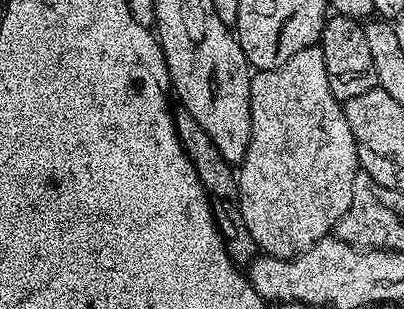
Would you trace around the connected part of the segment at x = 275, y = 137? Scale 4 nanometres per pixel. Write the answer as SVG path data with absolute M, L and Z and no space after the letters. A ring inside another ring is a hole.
M316 43L289 55L281 67L260 69L251 79L251 138L237 169L245 227L269 257L296 257L338 226L353 203L353 183L361 172L357 147L342 104L329 87L323 46Z

